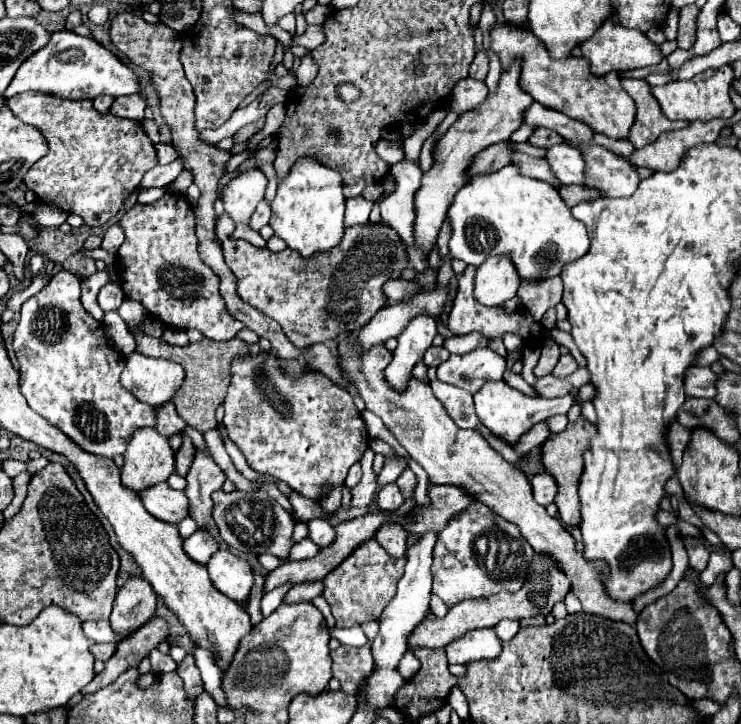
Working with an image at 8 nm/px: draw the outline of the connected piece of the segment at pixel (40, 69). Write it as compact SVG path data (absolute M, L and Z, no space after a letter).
M59 30L53 32L49 44L43 50L35 52L31 58L27 58L27 62L23 62L23 66L17 70L15 78L11 80L3 96L11 98L25 90L53 94L69 100L81 100L81 98L93 100L95 96L101 94L117 98L139 94L139 78L129 66L125 66L111 50L101 46L95 38L79 36L71 30Z

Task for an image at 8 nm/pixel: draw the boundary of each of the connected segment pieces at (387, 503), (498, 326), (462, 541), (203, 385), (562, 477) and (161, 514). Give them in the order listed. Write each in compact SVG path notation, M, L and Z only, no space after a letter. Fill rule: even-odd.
M387 484L381 488L379 492L379 508L387 510L387 512L395 512L401 508L401 504L405 502L401 490L397 484Z
M467 266L465 274L459 278L459 290L457 290L457 296L453 300L453 308L451 308L451 314L449 314L449 330L453 334L469 334L469 332L479 332L483 334L485 338L501 338L503 334L514 333L519 335L522 339L527 338L529 340L539 340L541 334L543 334L543 328L539 322L535 322L531 318L531 314L527 310L517 310L515 314L505 314L503 308L487 308L479 302L475 302L473 298L473 276L475 276L475 268L473 266Z
M473 502L439 532L433 548L433 592L449 608L463 600L493 596L501 590L515 592L527 576L533 554L533 548L523 540L515 524L495 518L487 506Z
M133 330L135 338L137 338L137 350L145 356L155 356L155 358L165 358L165 360L173 360L179 362L185 370L185 384L183 390L179 390L179 394L175 394L173 404L179 410L179 414L189 422L189 426L193 426L195 430L199 430L201 434L217 428L217 406L223 404L227 388L229 388L229 376L231 376L231 362L237 356L247 356L247 344L241 338L233 338L227 342L211 342L207 338L201 338L199 342L187 344L187 346L169 346L165 342L161 342L159 338L141 334L139 330Z
M579 416L575 422L569 422L567 428L559 434L551 434L543 444L541 444L541 454L543 454L543 468L547 474L551 474L559 486L559 492L555 496L555 504L559 508L561 518L575 526L579 524L579 494L577 494L577 486L579 486L579 478L583 472L583 450L589 446L591 436L595 434L595 426Z
M169 484L153 486L139 494L145 508L161 522L179 524L185 516L189 516L189 500L183 492L169 488Z

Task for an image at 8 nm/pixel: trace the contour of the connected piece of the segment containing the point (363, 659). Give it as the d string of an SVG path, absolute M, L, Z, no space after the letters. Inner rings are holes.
M369 644L361 648L339 646L331 652L333 658L333 676L341 682L341 690L355 694L361 678L369 676L373 670L373 656Z

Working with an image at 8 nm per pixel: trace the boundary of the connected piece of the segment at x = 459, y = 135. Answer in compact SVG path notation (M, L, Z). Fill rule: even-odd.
M515 60L511 66L503 68L497 90L489 92L485 102L479 108L467 110L459 116L459 120L443 134L443 138L439 140L435 152L433 152L433 168L429 172L423 174L423 186L419 190L419 194L415 194L415 212L417 212L417 220L415 220L415 246L407 248L409 252L409 266L417 268L419 272L423 272L427 254L431 252L439 228L445 220L447 208L453 202L453 196L459 188L465 186L467 182L467 164L471 162L471 158L489 148L495 142L503 142L507 140L521 124L523 124L523 114L525 110L533 104L533 98L521 90L519 86L519 72L521 64L519 60Z

